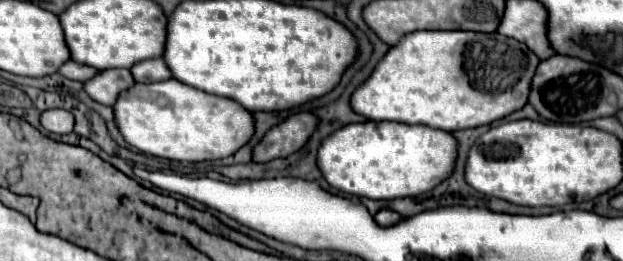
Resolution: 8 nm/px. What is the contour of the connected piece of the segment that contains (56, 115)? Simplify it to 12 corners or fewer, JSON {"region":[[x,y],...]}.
{"region":[[48,109],[40,123],[50,133],[72,133],[74,117],[64,109]]}

